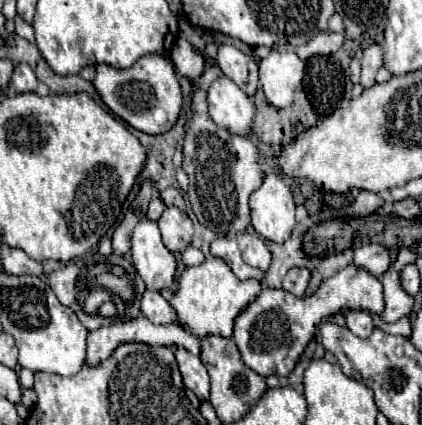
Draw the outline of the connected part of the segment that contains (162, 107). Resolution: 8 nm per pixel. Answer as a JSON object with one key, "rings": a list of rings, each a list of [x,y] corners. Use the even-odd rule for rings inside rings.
{"rings":[[[145,55],[129,69],[113,69],[109,65],[97,65],[97,75],[93,81],[103,103],[133,129],[149,135],[167,133],[181,115],[183,97],[181,87],[175,77],[171,61],[161,55]]]}

